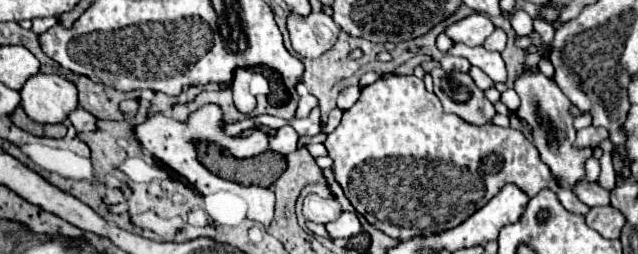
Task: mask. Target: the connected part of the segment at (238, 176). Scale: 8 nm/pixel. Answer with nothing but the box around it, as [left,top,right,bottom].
[195,142,287,186]

